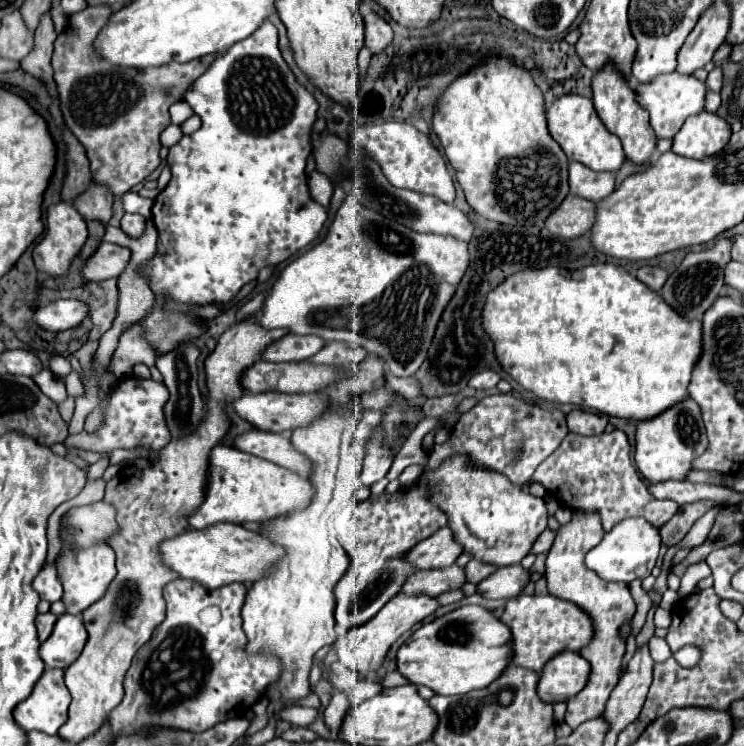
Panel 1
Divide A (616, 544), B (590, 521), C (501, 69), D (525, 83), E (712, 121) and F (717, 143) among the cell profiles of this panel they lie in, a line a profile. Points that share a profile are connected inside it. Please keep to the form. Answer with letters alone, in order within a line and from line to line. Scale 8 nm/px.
A
B
C D
E F

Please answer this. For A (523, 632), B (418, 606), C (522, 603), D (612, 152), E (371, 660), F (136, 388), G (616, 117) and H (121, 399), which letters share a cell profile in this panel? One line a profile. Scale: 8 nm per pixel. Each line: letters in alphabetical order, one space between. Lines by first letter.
A C
B E
D
F H
G

